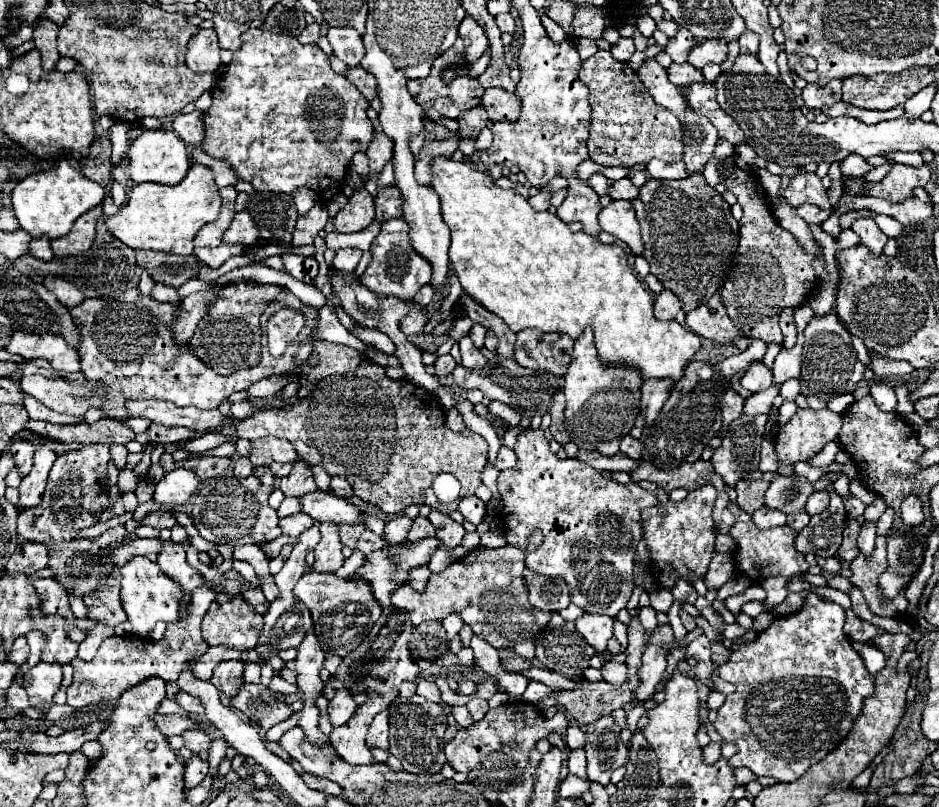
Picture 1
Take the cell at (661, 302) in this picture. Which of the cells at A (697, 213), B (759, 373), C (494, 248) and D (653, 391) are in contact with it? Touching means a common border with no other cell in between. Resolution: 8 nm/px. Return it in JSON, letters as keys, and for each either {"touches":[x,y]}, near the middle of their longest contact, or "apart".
{"A":{"touches":[675,295]},"B":"apart","C":{"touches":[656,317]},"D":"apart"}

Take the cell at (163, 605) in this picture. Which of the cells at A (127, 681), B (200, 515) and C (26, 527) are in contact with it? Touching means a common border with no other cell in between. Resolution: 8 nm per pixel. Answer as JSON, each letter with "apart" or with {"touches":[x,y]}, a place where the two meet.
{"A":{"touches":[138,636]},"B":"apart","C":{"touches":[106,574]}}

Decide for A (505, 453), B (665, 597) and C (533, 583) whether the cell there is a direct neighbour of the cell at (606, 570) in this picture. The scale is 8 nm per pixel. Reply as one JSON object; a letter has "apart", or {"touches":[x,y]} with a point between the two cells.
{"A":{"touches":[515,462]},"B":"apart","C":{"touches":[554,576]}}

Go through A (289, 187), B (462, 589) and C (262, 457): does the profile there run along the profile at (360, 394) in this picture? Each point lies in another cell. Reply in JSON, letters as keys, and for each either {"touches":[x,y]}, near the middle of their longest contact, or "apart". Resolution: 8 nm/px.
{"A":"apart","B":"apart","C":{"touches":[280,437]}}

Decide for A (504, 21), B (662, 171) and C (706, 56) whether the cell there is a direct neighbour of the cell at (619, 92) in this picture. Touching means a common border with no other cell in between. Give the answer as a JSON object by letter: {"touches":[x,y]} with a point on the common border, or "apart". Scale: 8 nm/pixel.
{"A":"apart","B":{"touches":[663,160]},"C":"apart"}

